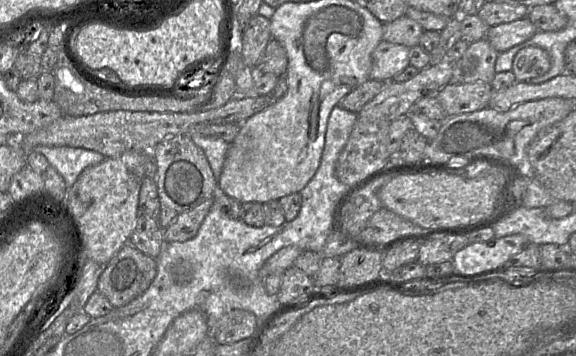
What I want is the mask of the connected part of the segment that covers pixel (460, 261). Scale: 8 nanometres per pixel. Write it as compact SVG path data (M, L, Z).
M509 235L469 244L459 250L451 261L454 275L471 277L492 271L496 273L505 268L504 264L529 243L525 235Z

